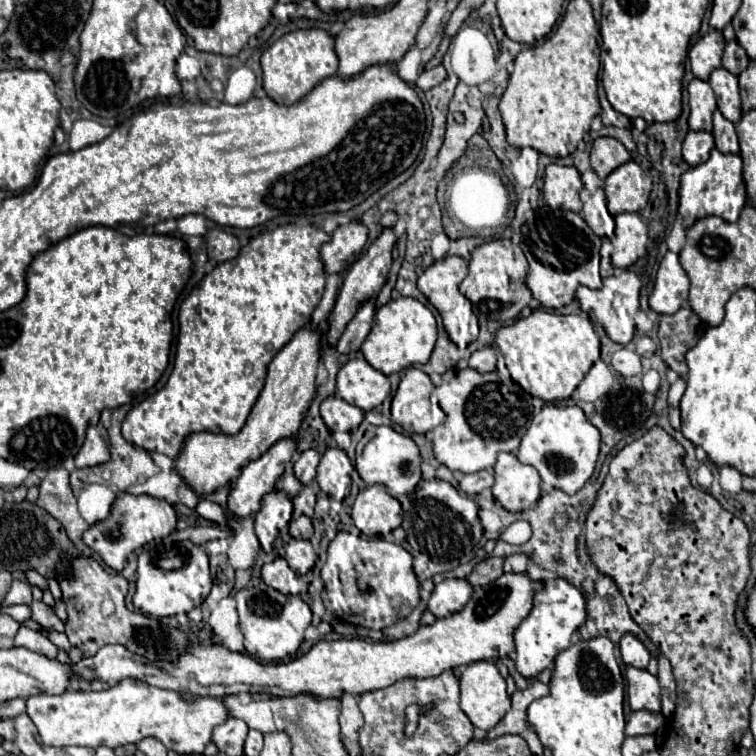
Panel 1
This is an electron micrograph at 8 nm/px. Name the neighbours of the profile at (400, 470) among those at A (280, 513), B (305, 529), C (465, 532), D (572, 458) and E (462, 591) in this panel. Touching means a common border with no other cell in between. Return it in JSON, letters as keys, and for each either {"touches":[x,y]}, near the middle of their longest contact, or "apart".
{"A":"apart","B":"apart","C":{"touches":[415,486]},"D":"apart","E":"apart"}

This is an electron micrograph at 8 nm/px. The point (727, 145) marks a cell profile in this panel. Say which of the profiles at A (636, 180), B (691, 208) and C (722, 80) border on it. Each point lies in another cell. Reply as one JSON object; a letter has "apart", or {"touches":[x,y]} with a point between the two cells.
{"A":"apart","B":{"touches":[724,152]},"C":{"touches":[725,116]}}

